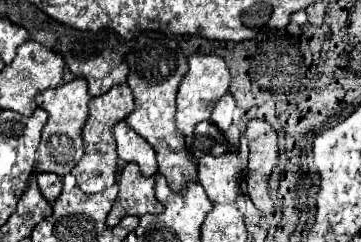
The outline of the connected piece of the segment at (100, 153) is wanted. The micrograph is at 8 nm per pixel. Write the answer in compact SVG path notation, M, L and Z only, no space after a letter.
M128 84L114 86L114 88L110 88L110 92L90 100L90 116L84 126L86 154L72 170L72 174L78 180L78 188L82 192L94 194L94 192L102 192L114 184L114 176L118 172L118 152L116 152L116 140L114 140L112 128L114 128L114 124L122 122L132 110L134 110L134 96L132 96L132 90Z

